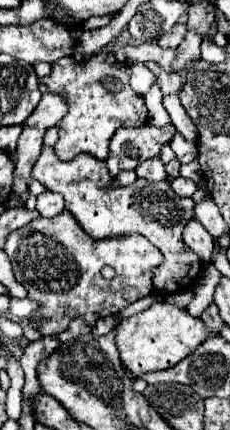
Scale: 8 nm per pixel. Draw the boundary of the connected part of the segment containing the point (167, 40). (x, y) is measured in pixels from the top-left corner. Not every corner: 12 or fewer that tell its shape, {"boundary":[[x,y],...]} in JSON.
{"boundary":[[177,23],[159,37],[163,49],[177,49],[187,33],[185,25]]}

